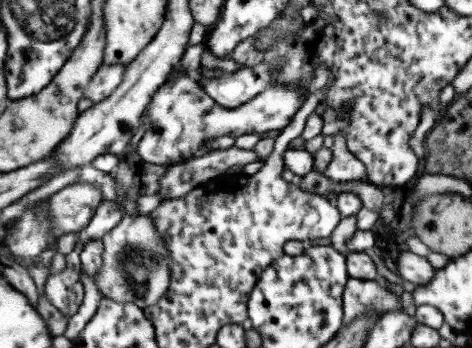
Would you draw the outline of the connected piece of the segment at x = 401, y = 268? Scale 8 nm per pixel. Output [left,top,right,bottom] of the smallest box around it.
[394,250,438,285]

